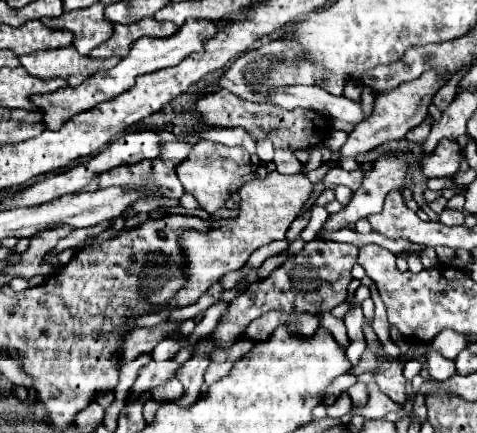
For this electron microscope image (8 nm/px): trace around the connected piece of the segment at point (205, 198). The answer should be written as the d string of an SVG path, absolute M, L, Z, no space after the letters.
M201 140L193 146L187 160L177 166L177 176L179 176L185 192L193 194L205 212L213 214L215 210L227 206L227 202L231 198L231 182L235 178L249 176L251 170L253 170L253 162L251 162L251 156L247 150L229 148L229 146L223 146L217 142Z

